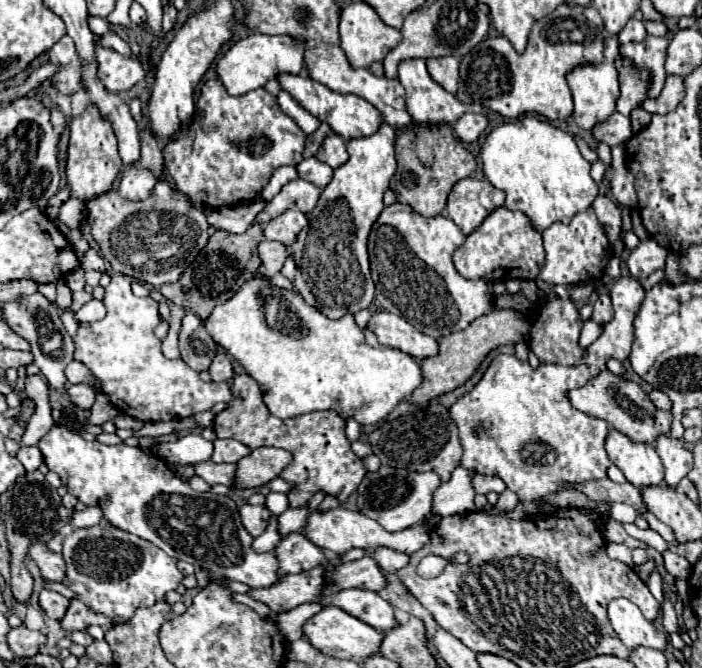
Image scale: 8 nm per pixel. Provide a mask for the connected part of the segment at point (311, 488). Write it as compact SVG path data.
M250 374L234 376L232 390L238 398L230 402L228 410L216 414L214 418L214 430L218 438L236 438L242 444L250 446L252 450L260 446L276 446L292 452L294 456L292 464L288 464L280 472L280 478L296 484L296 488L288 494L292 508L308 504L312 494L316 494L318 490L324 490L326 494L334 494L336 498L346 502L346 498L358 488L358 484L366 476L366 468L362 460L352 452L350 442L344 434L346 418L342 418L334 410L310 412L290 420L276 418L268 412L266 404L262 402L260 386Z

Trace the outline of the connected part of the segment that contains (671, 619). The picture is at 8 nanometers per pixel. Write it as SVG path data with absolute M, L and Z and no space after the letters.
M664 594L664 606L662 606L662 610L664 610L664 616L662 616L662 626L664 626L664 630L670 634L670 632L676 632L676 628L678 628L678 622L676 622L676 612L674 612L674 606L672 606L672 602L668 600L668 596Z

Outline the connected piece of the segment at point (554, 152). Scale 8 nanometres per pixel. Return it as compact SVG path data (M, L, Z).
M522 116L494 128L482 146L480 156L486 180L506 192L504 206L526 214L530 226L538 232L554 222L568 224L574 214L590 208L598 196L598 184L590 176L590 162L582 158L572 134L542 122L536 116Z

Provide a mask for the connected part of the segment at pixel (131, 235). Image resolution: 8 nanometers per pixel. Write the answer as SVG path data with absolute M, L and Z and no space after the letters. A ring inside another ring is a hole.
M170 182L156 184L150 198L128 202L118 190L110 190L88 202L88 226L100 244L102 256L110 262L112 272L132 276L152 286L180 280L186 264L208 244L208 222L202 208L178 192Z

